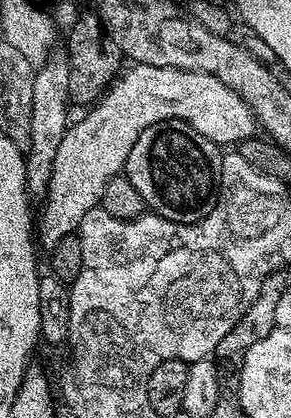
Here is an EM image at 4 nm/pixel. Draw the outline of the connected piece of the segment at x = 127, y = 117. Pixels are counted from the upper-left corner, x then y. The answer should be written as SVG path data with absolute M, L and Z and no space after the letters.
M137 63L128 68L128 71L126 68L107 88L102 98L88 110L92 111L84 119L79 119L76 123L74 120L68 126L65 137L57 149L57 157L53 157L49 185L41 199L43 212L40 215L38 212L37 215L37 239L42 246L44 243L44 248L49 249L57 245L61 237L78 232L79 223L85 217L85 213L100 206L105 185L109 185L112 177L126 168L129 149L133 149L137 137L141 137L141 133L149 129L149 125L168 121L187 123L193 129L197 129L197 133L209 137L209 141L220 145L238 145L256 134L255 115L249 109L249 105L245 105L245 101L241 101L241 97L237 97L237 93L233 93L229 85L217 81L217 77L204 71L186 71L176 67L158 67L144 63Z

